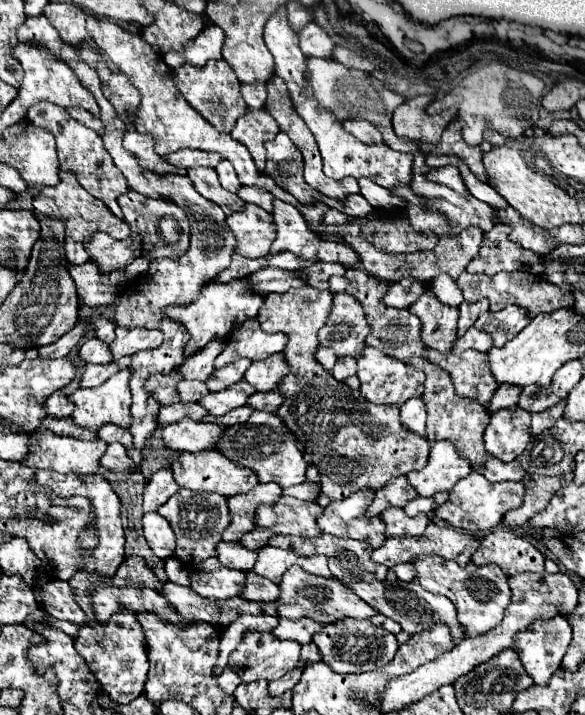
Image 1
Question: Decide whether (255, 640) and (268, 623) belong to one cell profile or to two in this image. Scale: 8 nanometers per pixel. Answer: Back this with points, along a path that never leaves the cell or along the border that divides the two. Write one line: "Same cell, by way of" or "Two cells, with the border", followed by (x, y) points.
Two cells, with the border (228, 667), (227, 662), (230, 653), (232, 653), (232, 651), (235, 651), (236, 647), (242, 642), (242, 635), (244, 635), (246, 631), (273, 632)

